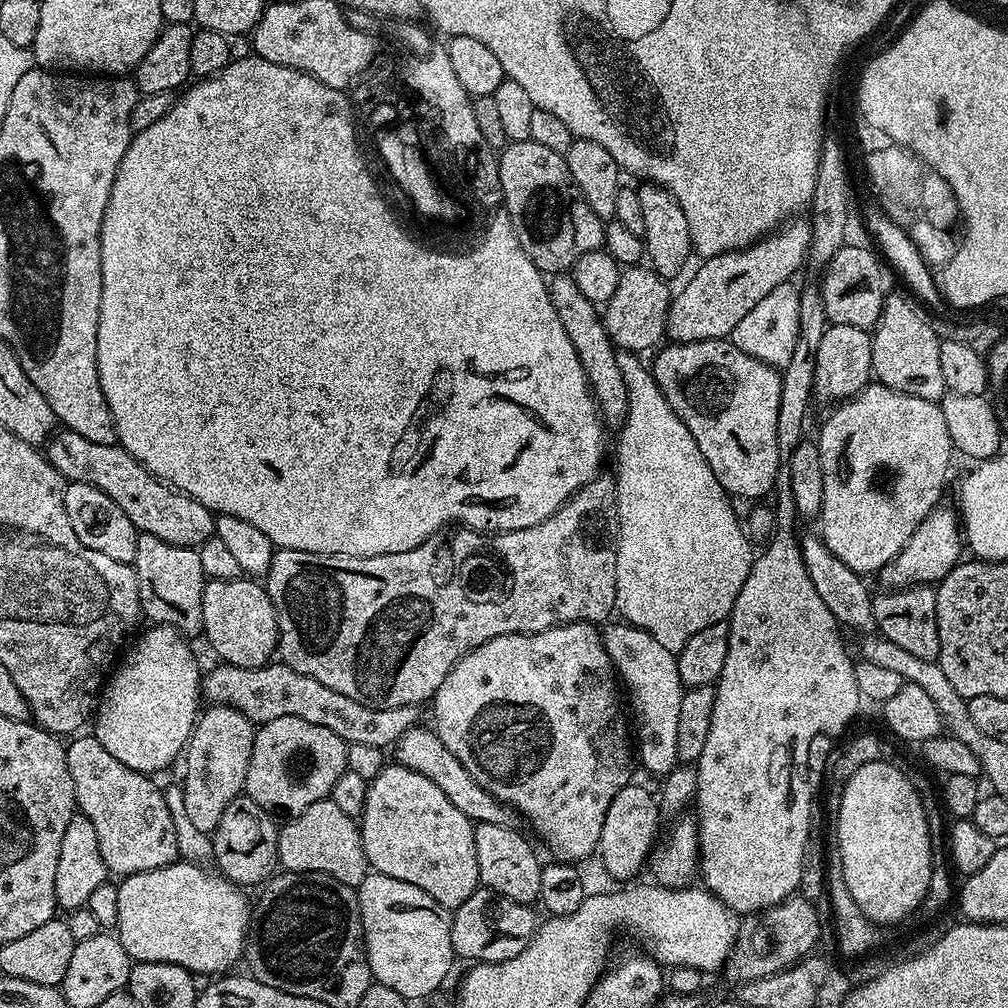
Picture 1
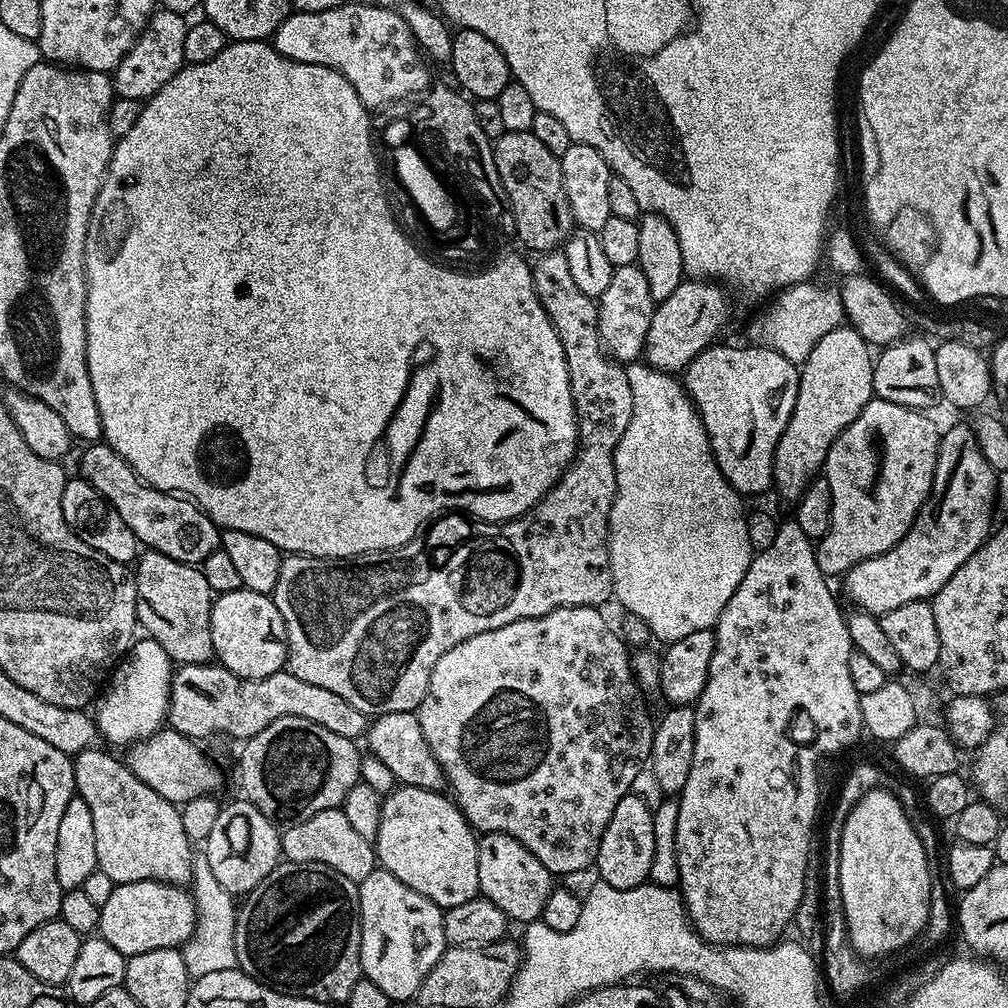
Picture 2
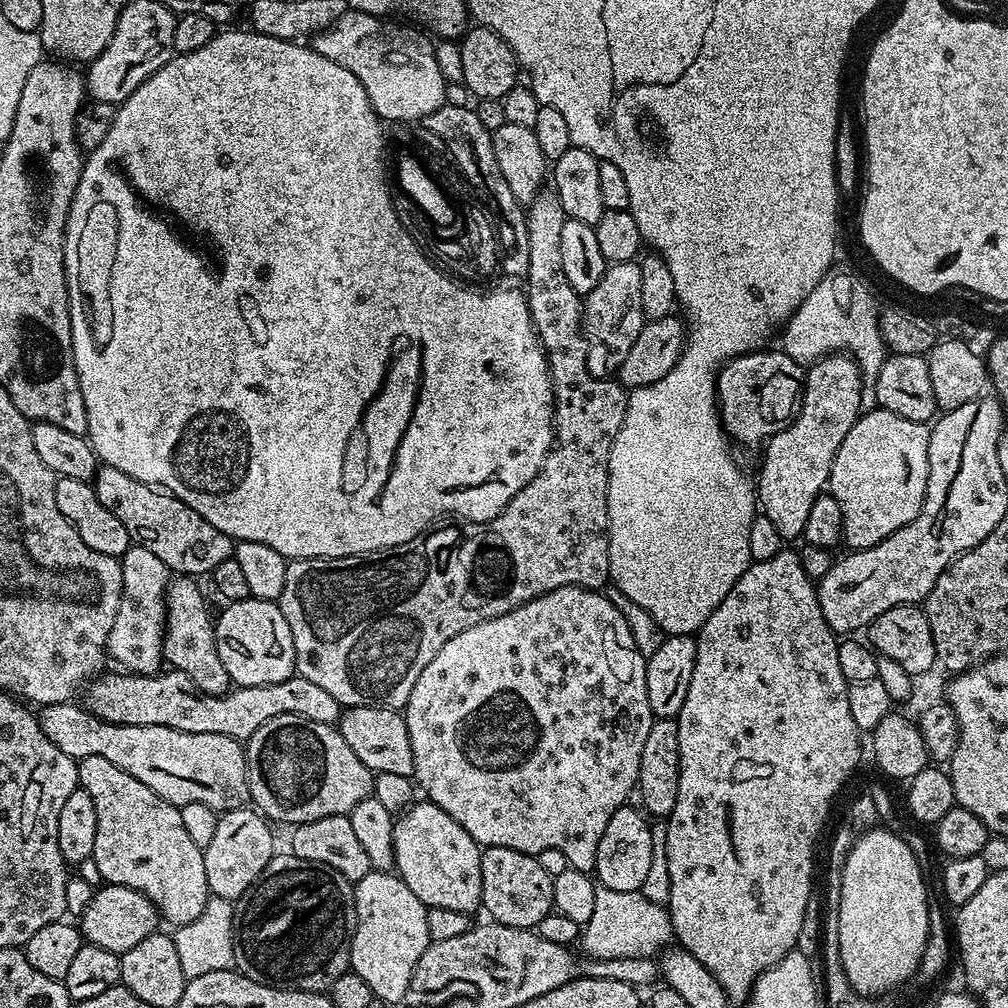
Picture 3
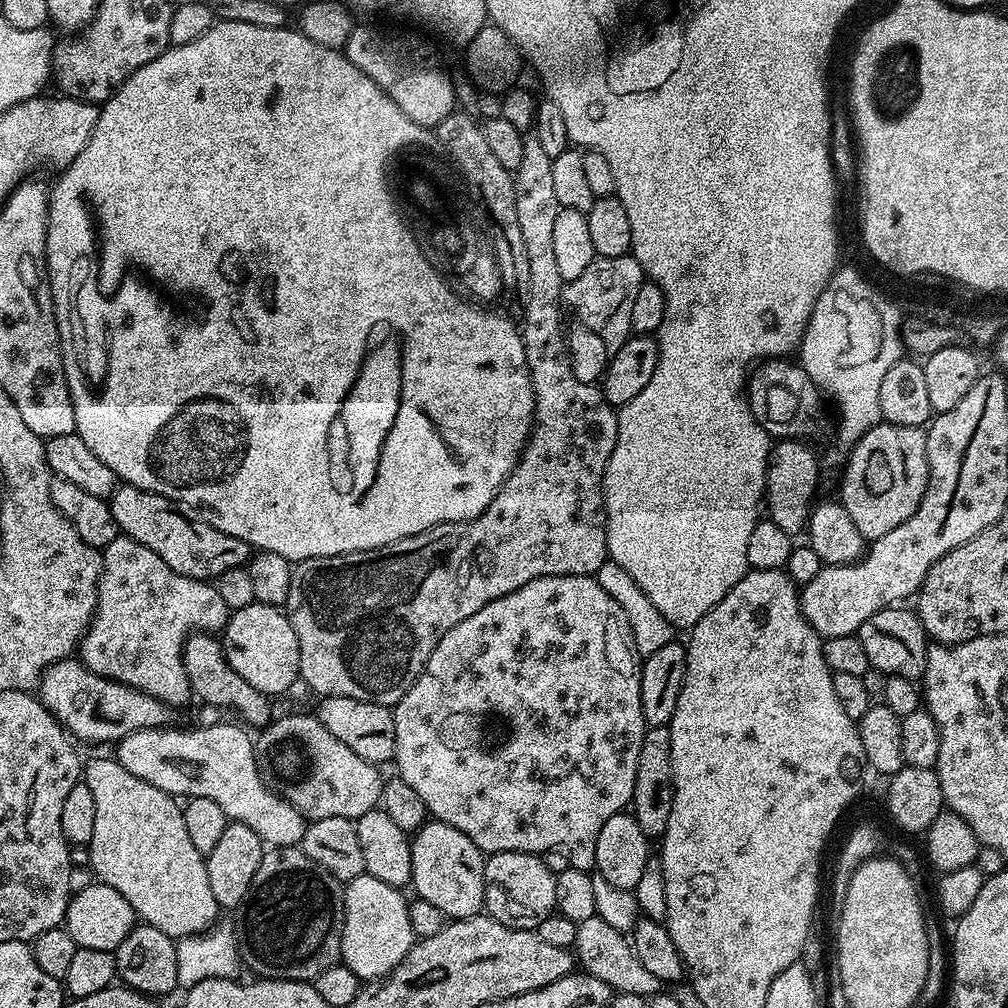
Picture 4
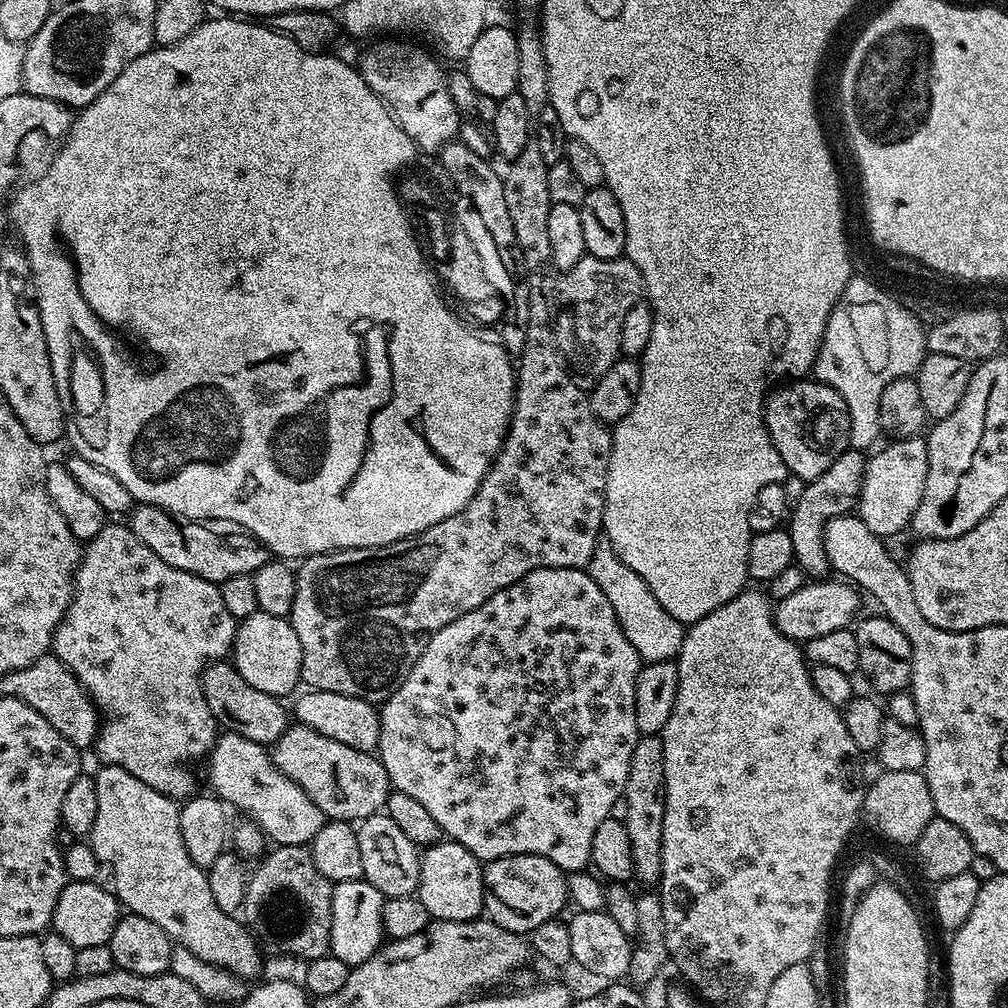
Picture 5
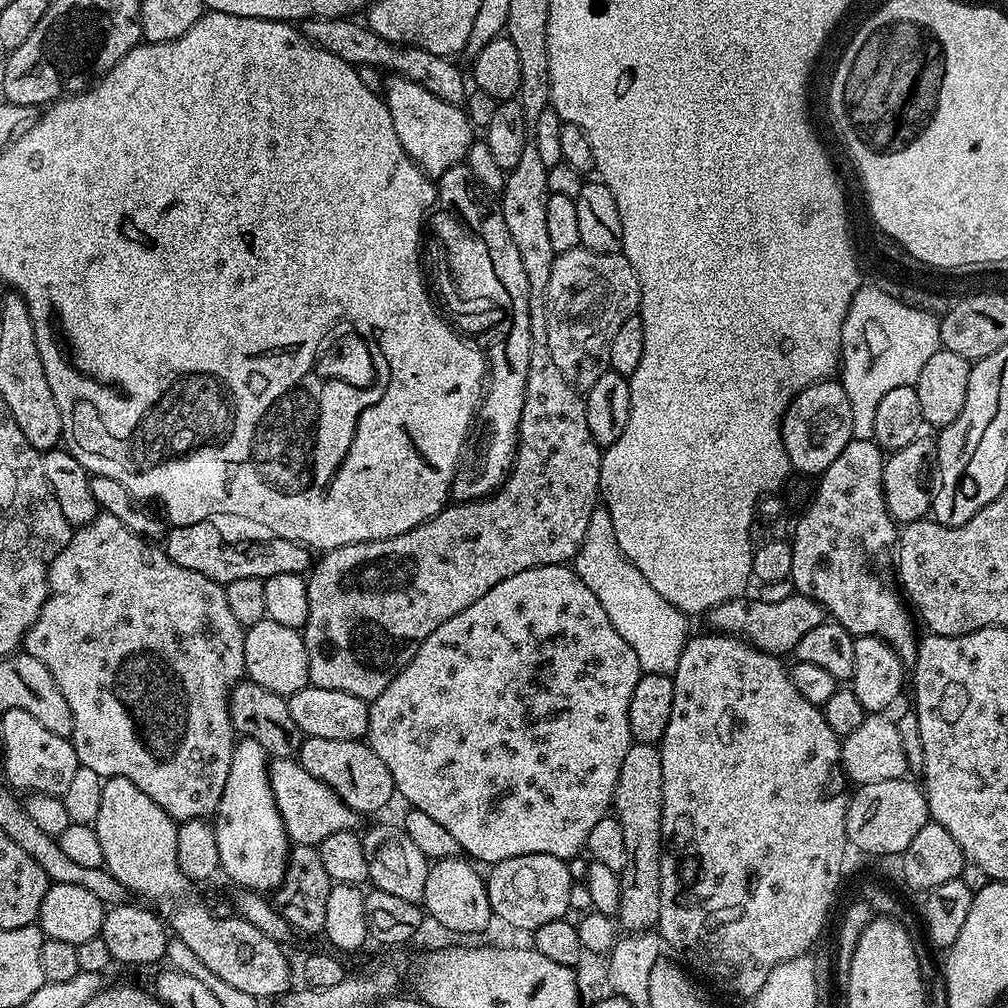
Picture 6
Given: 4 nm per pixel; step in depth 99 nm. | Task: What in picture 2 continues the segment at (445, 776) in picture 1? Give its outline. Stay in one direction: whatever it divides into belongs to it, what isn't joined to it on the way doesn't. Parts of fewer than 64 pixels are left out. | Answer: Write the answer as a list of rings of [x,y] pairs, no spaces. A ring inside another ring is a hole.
[[[395,712],[375,717],[368,725],[367,740],[367,751],[377,756],[401,785],[409,784],[415,788],[438,793],[445,791],[444,771],[426,742],[426,734],[422,734],[420,718],[416,712]]]

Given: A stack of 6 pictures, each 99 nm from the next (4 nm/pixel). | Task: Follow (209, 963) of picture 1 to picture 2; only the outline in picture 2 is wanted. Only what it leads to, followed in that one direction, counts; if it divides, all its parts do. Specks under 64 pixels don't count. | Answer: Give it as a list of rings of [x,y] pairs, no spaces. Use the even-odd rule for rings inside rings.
[[[143,880],[116,885],[106,906],[100,908],[98,935],[126,958],[146,950],[180,948],[192,937],[196,925],[196,901],[191,891],[160,880]]]

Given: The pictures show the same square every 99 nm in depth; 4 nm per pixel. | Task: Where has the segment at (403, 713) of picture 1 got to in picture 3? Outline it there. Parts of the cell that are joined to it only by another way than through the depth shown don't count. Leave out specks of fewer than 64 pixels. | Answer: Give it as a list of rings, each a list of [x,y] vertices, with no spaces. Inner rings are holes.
[[[164,670],[154,676],[115,671],[109,676],[97,675],[86,688],[87,710],[111,724],[170,726],[170,730],[190,734],[226,734],[246,742],[254,730],[258,730],[258,726],[266,726],[266,722],[270,722],[270,718],[278,718],[278,714],[298,714],[302,718],[310,718],[310,722],[331,725],[335,725],[342,715],[338,698],[319,688],[315,682],[310,682],[310,678],[302,678],[298,674],[286,678],[286,682],[249,688],[236,686],[215,696],[203,692],[194,686],[194,682],[190,682],[190,678],[186,678],[186,674],[175,670]]]

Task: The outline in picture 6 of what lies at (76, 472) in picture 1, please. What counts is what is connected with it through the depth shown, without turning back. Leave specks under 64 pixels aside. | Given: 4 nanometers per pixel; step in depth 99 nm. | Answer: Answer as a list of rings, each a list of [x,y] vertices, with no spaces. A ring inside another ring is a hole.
[[[207,519],[181,528],[173,527],[163,541],[164,551],[170,559],[178,562],[178,566],[206,574],[206,578],[223,585],[234,582],[234,578],[259,578],[266,581],[274,574],[304,574],[309,571],[309,549],[303,544],[297,544],[295,540],[269,535],[264,538],[268,540],[260,540],[257,544],[227,544],[223,534],[212,524],[215,523]]]

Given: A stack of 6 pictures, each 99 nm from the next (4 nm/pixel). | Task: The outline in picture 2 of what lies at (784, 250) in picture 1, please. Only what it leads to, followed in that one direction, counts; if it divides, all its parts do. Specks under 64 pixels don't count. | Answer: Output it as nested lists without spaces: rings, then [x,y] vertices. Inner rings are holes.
[[[686,278],[670,298],[653,307],[650,330],[646,330],[643,359],[649,360],[660,371],[657,373],[683,373],[689,362],[719,337],[716,335],[728,320],[728,296],[723,290],[716,282]]]

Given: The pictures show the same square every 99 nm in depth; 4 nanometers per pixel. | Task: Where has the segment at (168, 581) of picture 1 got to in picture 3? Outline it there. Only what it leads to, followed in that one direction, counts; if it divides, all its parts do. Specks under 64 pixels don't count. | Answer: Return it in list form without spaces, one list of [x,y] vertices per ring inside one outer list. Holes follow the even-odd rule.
[[[177,575],[169,583],[164,617],[164,658],[175,671],[186,674],[194,686],[208,694],[220,696],[229,691],[230,681],[216,653],[216,625],[213,613],[208,613],[204,592],[191,576]]]

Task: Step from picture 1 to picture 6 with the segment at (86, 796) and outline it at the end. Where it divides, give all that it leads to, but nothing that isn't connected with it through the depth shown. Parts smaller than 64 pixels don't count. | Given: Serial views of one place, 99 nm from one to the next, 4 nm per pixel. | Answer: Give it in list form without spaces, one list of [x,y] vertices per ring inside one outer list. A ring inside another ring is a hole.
[[[109,776],[104,780],[102,803],[94,827],[98,834],[98,842],[102,845],[104,867],[110,874],[114,874],[114,878],[118,878],[118,882],[122,882],[128,888],[133,897],[141,896],[136,898],[154,905],[155,911],[162,917],[171,935],[182,938],[182,942],[186,942],[186,946],[190,946],[190,950],[194,950],[194,955],[206,965],[206,970],[218,974],[218,978],[222,978],[222,982],[227,982],[229,986],[235,986],[245,994],[254,994],[257,998],[279,998],[293,987],[292,968],[288,965],[288,956],[280,949],[283,947],[277,941],[266,938],[266,934],[262,934],[258,926],[250,926],[250,922],[240,919],[237,915],[216,918],[209,901],[200,900],[200,892],[196,889],[199,887],[188,880],[178,866],[177,821],[173,820],[170,814],[166,814],[166,810],[162,810],[162,806],[158,806],[154,798],[142,794],[142,790],[138,790],[138,786],[130,782],[130,778]]]

